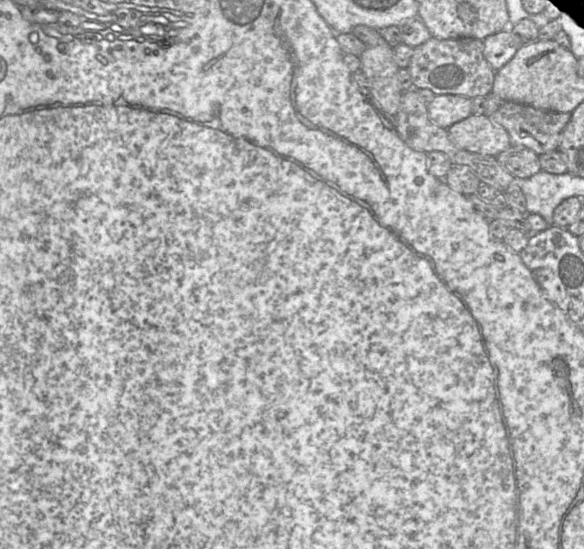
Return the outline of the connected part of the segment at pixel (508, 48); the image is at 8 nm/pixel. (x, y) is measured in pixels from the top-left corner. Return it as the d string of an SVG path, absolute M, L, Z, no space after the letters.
M501 31L483 40L483 54L490 66L495 70L506 65L522 46L521 40L511 31Z

